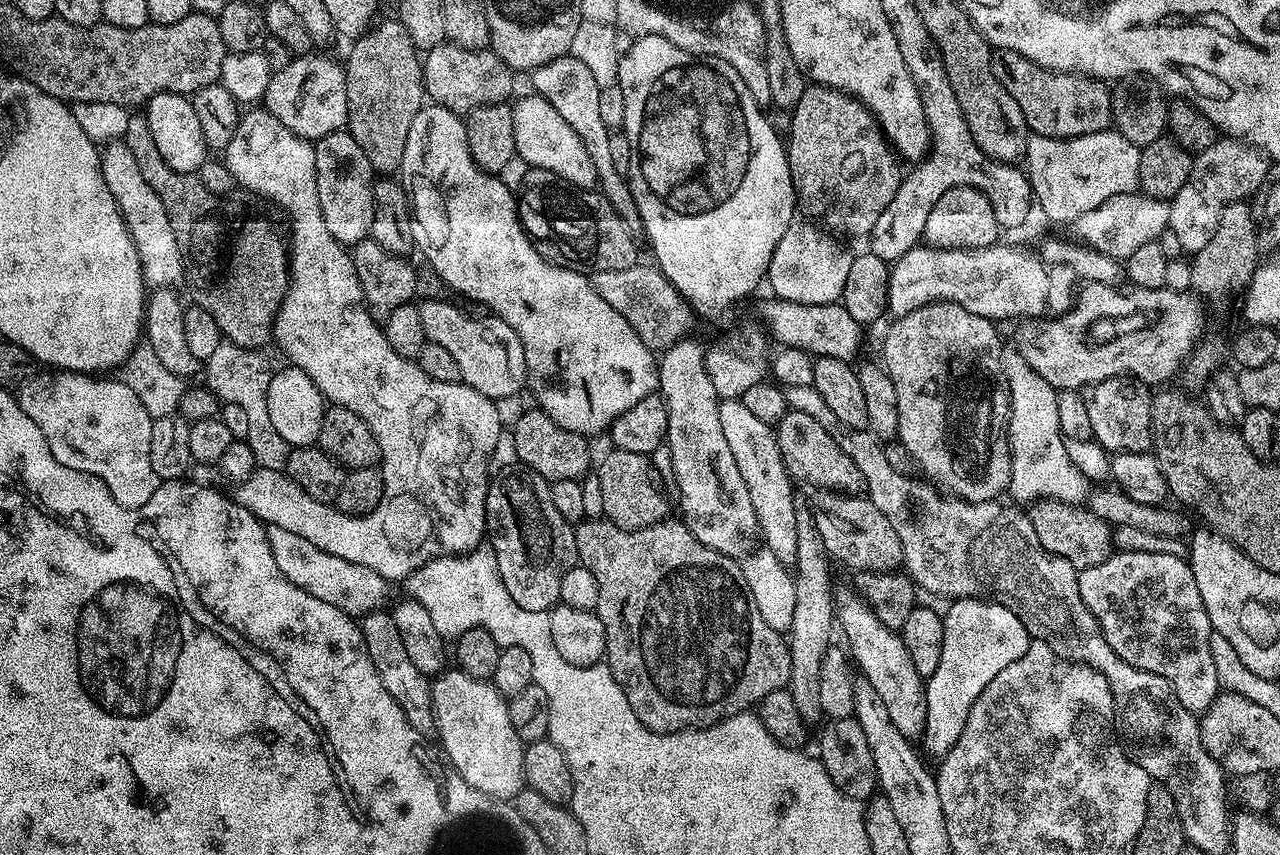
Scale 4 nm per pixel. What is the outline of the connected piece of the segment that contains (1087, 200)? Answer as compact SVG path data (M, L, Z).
M1114 128L1066 139L1031 133L1024 166L1037 209L1054 222L1072 224L1082 214L1096 210L1108 198L1137 191L1141 151L1141 147L1128 142Z

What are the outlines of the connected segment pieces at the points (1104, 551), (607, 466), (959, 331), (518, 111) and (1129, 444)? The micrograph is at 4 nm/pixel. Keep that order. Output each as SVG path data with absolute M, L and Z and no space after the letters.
M1041 499L1035 501L1026 513L1034 526L1034 534L1038 534L1038 542L1042 542L1047 552L1058 558L1066 558L1066 562L1070 562L1078 570L1098 566L1098 562L1113 555L1113 529L1086 506Z
M621 448L608 450L600 464L598 475L602 486L604 516L610 523L626 530L638 530L669 515L668 504L652 477L652 468L654 469L653 461L643 452Z
M938 300L934 304L923 304L918 310L905 316L897 316L891 322L893 324L889 326L888 333L884 336L882 366L890 374L890 382L894 382L894 390L898 394L898 430L896 436L902 442L902 446L906 446L906 450L910 450L910 454L914 454L917 469L929 481L935 482L951 495L974 502L1003 497L1008 491L1008 483L1010 482L1012 448L1008 444L1008 410L1010 407L1008 380L1004 377L1002 347L1000 348L1000 336L996 333L997 325L978 314L970 314L970 310L953 304L950 300Z
M527 94L518 102L512 104L514 114L514 142L516 143L516 156L524 159L528 166L550 170L558 178L566 178L575 188L589 190L597 187L598 181L594 170L594 161L586 146L582 146L582 138L570 130L566 118L546 102L546 98L535 94Z
M1131 378L1098 382L1083 393L1086 413L1090 418L1092 439L1109 454L1147 452L1152 447L1150 410L1153 393L1149 385Z

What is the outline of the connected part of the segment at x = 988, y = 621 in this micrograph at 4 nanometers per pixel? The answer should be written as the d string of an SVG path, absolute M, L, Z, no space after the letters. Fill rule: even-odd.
M956 598L951 601L949 612L944 615L944 633L942 634L942 658L934 669L934 674L927 677L924 693L926 694L926 724L922 743L923 751L929 757L943 758L952 749L954 742L958 742L958 734L962 734L962 726L966 724L966 718L970 714L970 706L994 682L994 677L1001 670L1006 670L1010 662L1018 662L1022 654L1026 654L1030 637L1026 626L1006 610L1006 606L993 604L990 600L978 600L975 598Z

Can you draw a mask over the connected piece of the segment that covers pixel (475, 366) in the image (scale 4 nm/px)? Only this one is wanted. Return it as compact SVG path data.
M444 298L425 300L419 305L426 341L444 347L454 357L460 380L478 390L478 394L489 396L493 402L517 395L528 378L526 354L518 334L497 316L467 316L462 309L446 301Z

